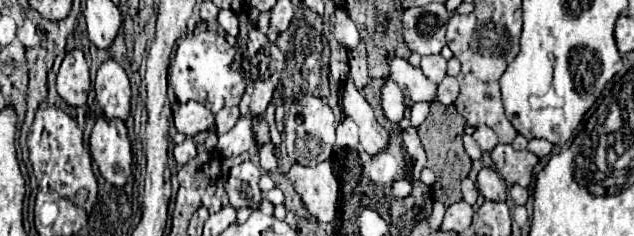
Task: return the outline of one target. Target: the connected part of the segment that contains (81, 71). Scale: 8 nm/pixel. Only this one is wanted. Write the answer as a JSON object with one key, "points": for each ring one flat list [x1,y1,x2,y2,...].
{"points":[[75,48,67,52,57,72,57,92,71,106,83,106,87,102,87,94,91,88,89,80,89,64,83,56,83,50]]}

